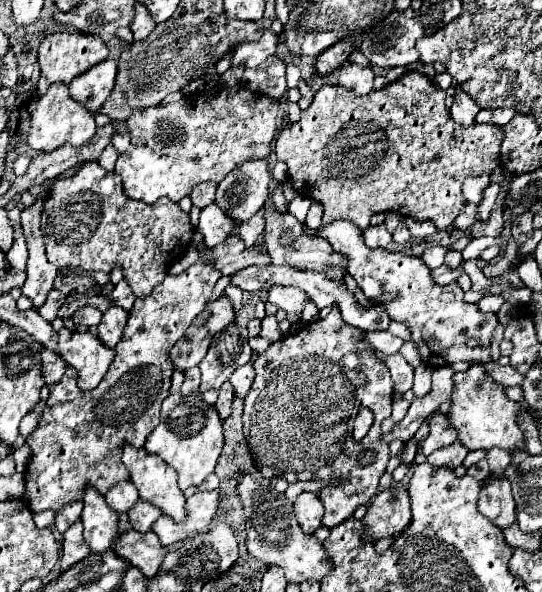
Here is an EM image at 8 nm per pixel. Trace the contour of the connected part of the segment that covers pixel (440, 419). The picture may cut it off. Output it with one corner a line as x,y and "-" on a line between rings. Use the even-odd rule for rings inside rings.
436,412
436,414
428,420
428,424
430,424
430,434
428,434
428,438
422,442
422,446
420,446
426,456
432,454
434,450
442,448
442,446
448,446
450,442
454,442
454,440
458,438
456,432
448,426
446,414

